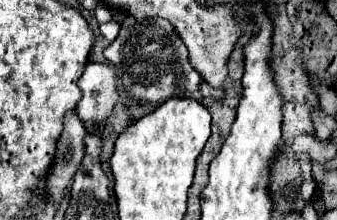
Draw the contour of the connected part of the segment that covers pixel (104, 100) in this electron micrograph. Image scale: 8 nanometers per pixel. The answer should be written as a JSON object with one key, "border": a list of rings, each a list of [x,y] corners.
{"border":[[[91,61],[79,79],[79,87],[83,97],[77,105],[77,115],[87,123],[87,127],[103,129],[119,99],[115,69],[111,65]]]}

